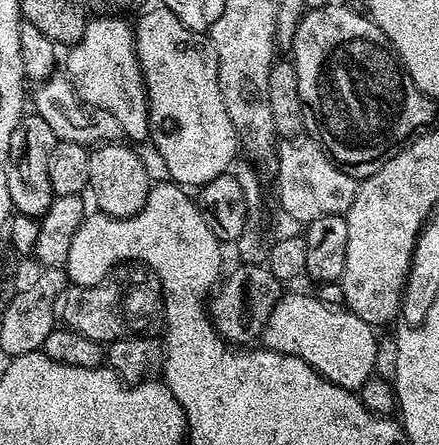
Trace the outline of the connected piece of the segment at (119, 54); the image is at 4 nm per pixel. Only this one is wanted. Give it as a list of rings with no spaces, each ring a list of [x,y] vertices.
[[[92,16],[85,27],[85,35],[81,35],[81,39],[66,53],[66,76],[73,83],[74,91],[83,103],[115,116],[128,138],[146,140],[150,134],[147,89],[144,87],[143,72],[135,53],[135,31],[132,22],[122,21],[119,17]]]

